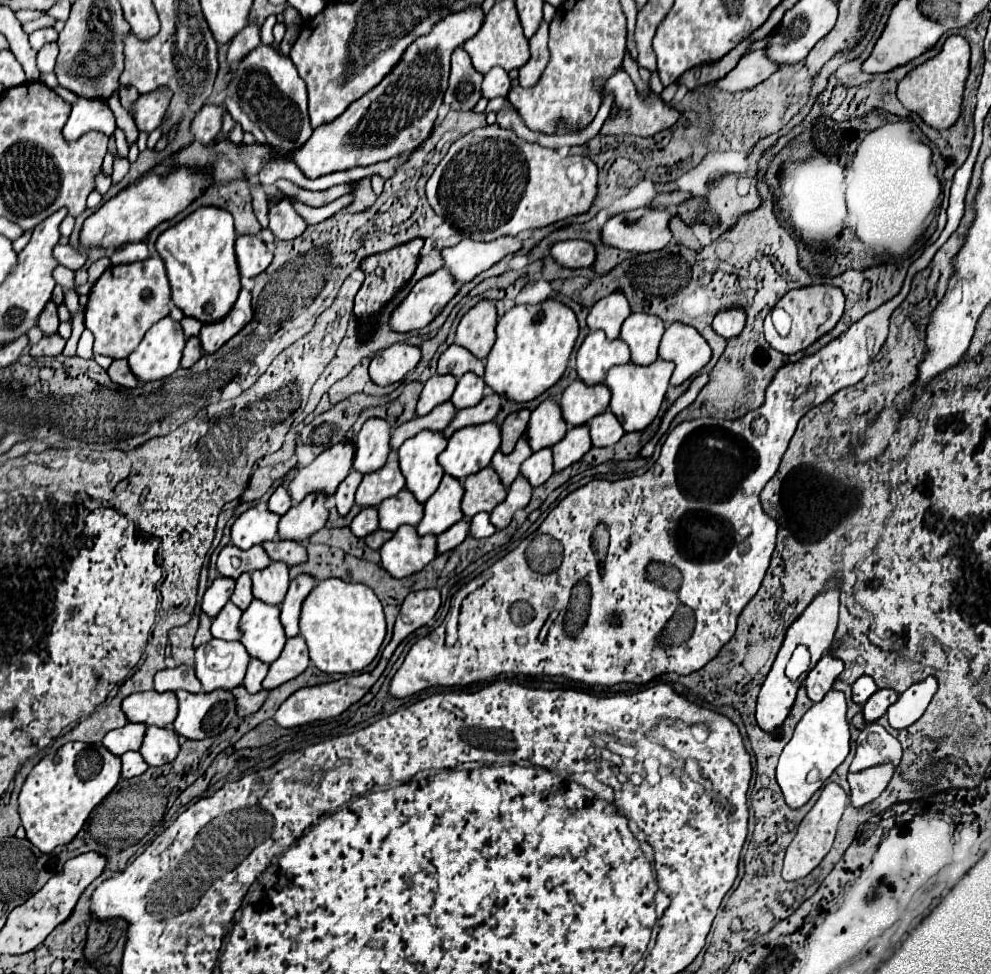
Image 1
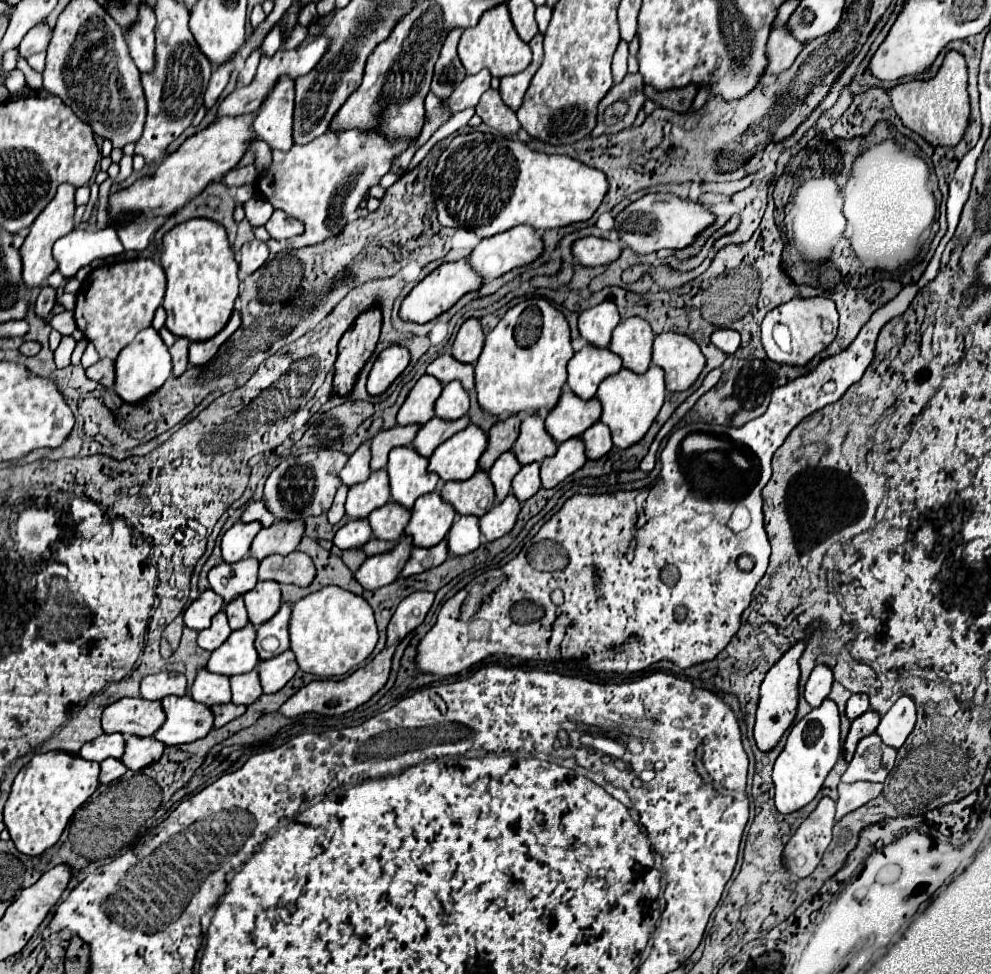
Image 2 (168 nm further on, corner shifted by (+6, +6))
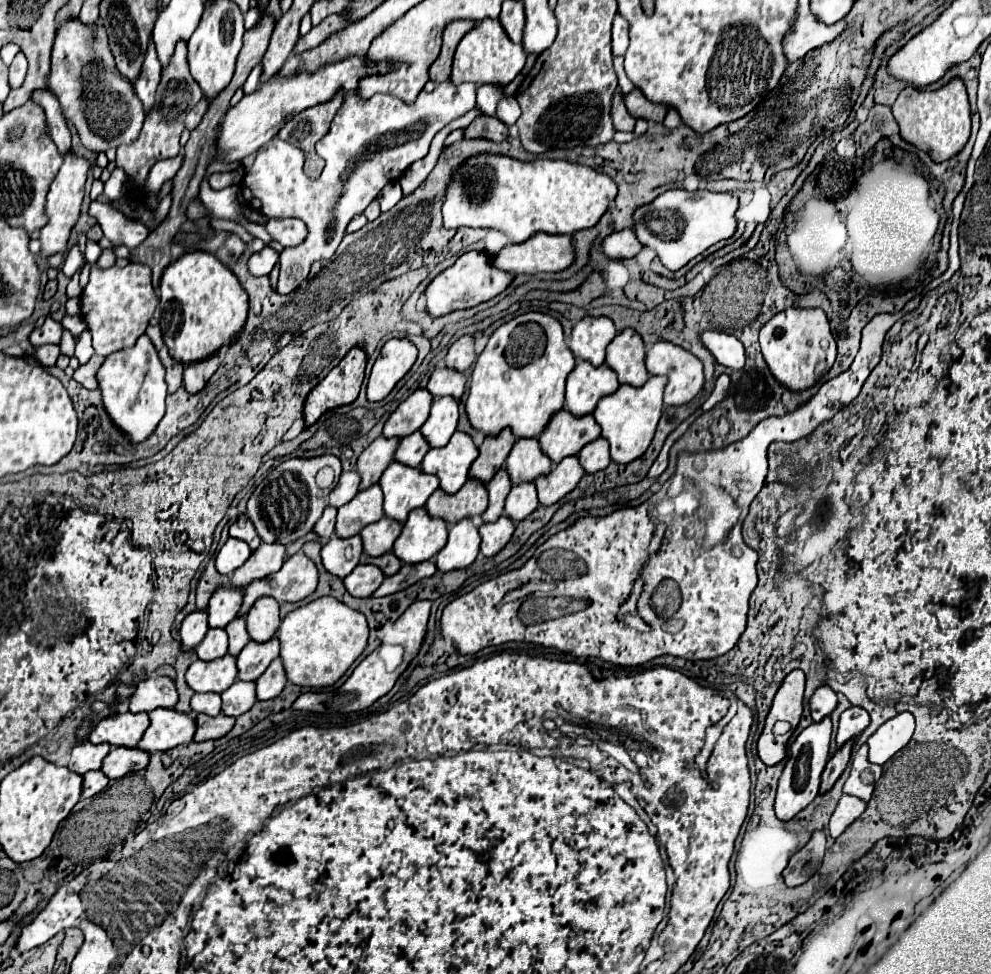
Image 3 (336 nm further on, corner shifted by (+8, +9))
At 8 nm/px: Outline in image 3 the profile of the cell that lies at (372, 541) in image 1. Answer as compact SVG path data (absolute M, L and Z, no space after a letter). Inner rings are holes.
M387 553L387 555L379 557L379 559L371 559L371 561L367 561L367 563L371 563L371 565L375 563L375 567L379 567L381 573L385 573L385 577L395 575L395 573L401 569L401 561L397 561L393 553Z

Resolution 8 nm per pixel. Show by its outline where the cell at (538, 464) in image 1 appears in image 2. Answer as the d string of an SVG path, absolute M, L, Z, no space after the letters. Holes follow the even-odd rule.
M539 464L521 466L519 474L513 478L513 484L511 484L511 492L517 496L517 500L523 504L523 502L525 502L527 498L531 498L539 488L541 488Z

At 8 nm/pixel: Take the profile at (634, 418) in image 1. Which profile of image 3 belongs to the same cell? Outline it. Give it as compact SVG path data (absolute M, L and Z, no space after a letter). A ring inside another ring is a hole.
M649 377L643 387L621 385L613 395L607 395L599 401L593 417L601 427L601 437L609 441L611 461L619 465L627 465L639 459L651 445L659 417L663 413L663 385L667 385L667 377Z

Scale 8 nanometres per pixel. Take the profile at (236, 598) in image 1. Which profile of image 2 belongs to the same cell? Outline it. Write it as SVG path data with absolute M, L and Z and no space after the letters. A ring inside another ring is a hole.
M237 596L237 600L229 602L229 608L225 608L227 612L227 618L229 618L229 626L231 630L237 630L237 628L243 628L247 622L247 610L245 610L245 604L243 604L243 596Z

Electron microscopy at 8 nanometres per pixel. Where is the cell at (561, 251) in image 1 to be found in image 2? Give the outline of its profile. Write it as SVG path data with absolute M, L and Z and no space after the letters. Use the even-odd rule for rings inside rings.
M585 236L573 242L571 254L573 258L583 264L583 266L601 266L617 260L621 252L621 246L617 240L605 240L605 238L595 238L595 236Z

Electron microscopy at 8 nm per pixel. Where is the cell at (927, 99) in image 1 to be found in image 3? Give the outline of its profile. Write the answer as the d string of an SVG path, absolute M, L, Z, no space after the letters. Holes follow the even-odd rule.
M953 79L937 91L919 91L917 87L903 89L893 105L893 117L899 123L901 139L925 151L937 163L955 157L971 133L971 111L961 79Z

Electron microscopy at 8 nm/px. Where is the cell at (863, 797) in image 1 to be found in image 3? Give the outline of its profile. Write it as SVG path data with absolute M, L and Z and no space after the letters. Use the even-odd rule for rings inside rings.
M843 795L835 813L831 815L831 821L829 821L829 835L833 839L837 839L853 821L857 821L865 811L865 803L857 797L851 797L851 795Z

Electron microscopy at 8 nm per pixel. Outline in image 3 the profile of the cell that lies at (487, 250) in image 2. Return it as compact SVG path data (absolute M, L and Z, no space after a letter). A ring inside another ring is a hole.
M537 233L531 239L503 247L495 257L493 265L511 273L559 273L573 265L575 247L569 235L547 235Z

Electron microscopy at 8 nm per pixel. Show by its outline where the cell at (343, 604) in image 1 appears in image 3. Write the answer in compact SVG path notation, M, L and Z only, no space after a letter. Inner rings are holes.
M321 597L291 611L277 631L277 639L281 643L279 657L283 661L287 681L313 689L335 685L347 673L353 661L363 653L367 637L369 627L365 617L359 611L339 603L335 597Z

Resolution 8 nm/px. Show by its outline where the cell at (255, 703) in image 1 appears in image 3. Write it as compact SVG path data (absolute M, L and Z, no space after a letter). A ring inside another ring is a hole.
M197 715L195 723L197 723L197 731L195 731L193 741L199 743L199 741L215 741L215 739L221 739L223 735L227 735L233 729L235 719L225 717L225 715L217 715L217 717Z

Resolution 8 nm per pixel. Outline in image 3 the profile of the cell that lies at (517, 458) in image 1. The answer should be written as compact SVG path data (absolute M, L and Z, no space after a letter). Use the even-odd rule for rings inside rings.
M501 469L485 487L489 493L489 507L481 515L481 519L483 519L483 523L493 523L493 521L497 521L499 515L503 515L503 503L505 503L507 493L511 491L511 481L509 481L507 471Z

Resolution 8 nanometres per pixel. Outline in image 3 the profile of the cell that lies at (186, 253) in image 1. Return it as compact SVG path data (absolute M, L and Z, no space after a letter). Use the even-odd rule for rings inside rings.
M193 251L165 269L159 287L159 311L159 327L169 355L183 365L191 365L213 357L219 349L239 339L247 319L249 299L231 269L223 267L215 255Z

